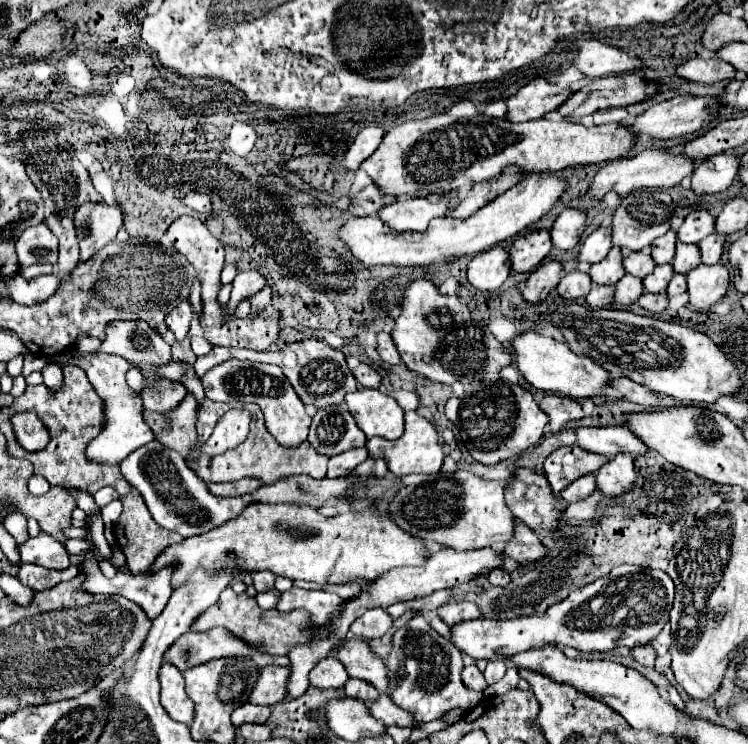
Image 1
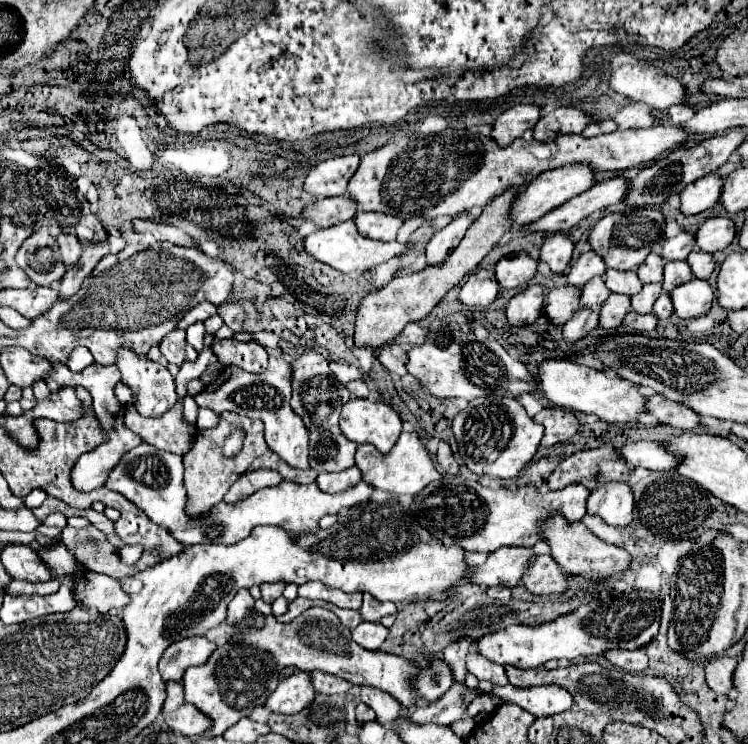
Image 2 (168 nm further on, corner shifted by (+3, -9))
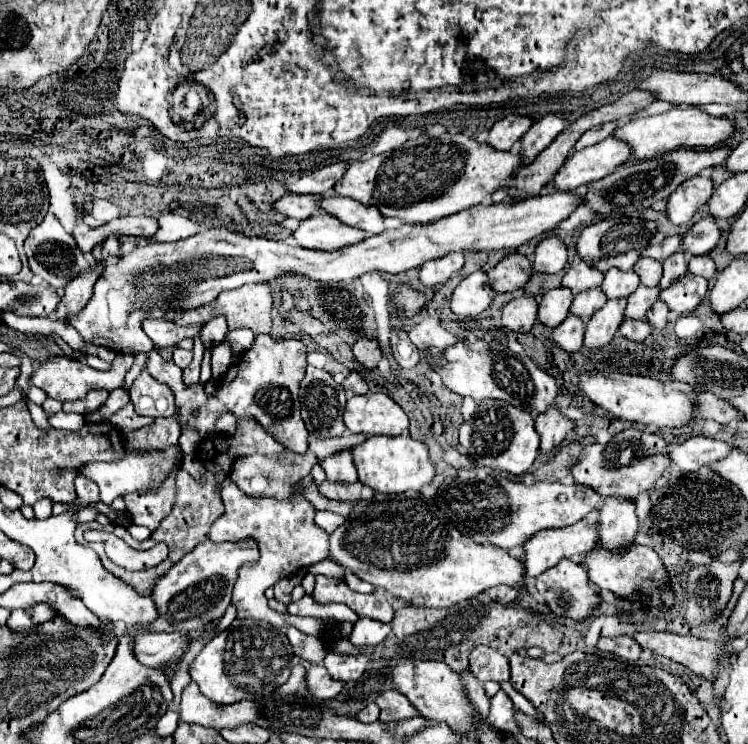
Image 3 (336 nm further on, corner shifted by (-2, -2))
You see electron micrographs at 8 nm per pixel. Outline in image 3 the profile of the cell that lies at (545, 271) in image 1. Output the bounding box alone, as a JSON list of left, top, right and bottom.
[502,292,538,332]

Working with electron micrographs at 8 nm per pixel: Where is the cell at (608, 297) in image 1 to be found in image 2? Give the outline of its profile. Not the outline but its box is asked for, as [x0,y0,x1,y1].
[563,307,599,345]

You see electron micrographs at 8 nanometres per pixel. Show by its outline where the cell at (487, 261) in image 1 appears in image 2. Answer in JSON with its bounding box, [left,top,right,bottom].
[459,271,499,307]

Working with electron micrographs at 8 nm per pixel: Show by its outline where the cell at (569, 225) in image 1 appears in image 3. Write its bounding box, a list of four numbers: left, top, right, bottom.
[534,234,568,274]

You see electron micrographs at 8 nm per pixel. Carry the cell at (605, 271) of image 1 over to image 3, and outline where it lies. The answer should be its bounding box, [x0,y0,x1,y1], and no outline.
[570,286,608,322]

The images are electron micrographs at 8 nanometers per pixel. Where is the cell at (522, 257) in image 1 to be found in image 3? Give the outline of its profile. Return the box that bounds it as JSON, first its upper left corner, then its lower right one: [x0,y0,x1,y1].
[488,254,532,292]

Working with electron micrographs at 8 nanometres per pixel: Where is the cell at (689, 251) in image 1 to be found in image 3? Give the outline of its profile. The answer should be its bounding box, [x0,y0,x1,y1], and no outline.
[660,252,688,288]

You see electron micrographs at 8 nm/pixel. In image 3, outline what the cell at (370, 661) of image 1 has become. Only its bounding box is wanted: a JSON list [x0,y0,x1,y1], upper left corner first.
[376,690,418,722]

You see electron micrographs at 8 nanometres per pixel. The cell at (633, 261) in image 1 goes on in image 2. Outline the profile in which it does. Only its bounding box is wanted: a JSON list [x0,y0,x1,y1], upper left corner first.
[605,269,643,297]

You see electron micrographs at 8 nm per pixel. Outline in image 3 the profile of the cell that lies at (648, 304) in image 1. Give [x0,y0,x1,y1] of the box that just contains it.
[620,318,652,342]

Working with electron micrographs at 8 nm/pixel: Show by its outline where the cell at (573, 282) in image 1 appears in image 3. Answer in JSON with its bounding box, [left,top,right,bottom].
[538,288,572,328]

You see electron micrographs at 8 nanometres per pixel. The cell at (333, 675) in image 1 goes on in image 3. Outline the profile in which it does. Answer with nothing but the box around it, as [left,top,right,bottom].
[324,652,368,682]

